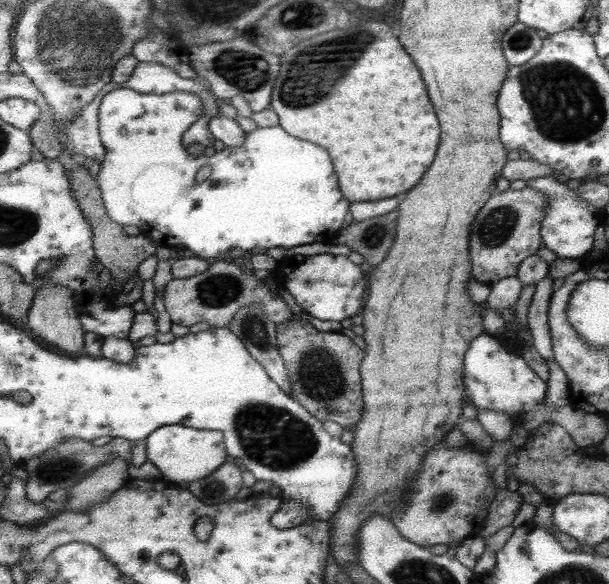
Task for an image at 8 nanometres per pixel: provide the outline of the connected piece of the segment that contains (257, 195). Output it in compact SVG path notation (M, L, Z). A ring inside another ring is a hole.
M120 88L116 91L108 93L105 96L103 105L101 106L101 135L103 137L105 147L107 147L107 158L101 163L99 172L99 181L101 189L103 189L105 205L107 205L109 215L121 223L121 225L135 225L142 233L157 240L161 245L174 247L175 249L190 249L195 255L201 258L209 257L226 257L233 247L241 247L241 249L255 249L255 247L285 247L293 249L299 245L309 245L309 243L327 243L333 244L339 231L345 227L345 219L347 215L352 213L351 201L343 195L341 185L339 185L339 177L335 173L335 165L333 159L329 155L329 151L317 143L309 143L305 139L299 139L297 136L291 135L283 126L277 127L261 127L249 132L247 142L243 146L235 146L230 149L216 151L213 155L193 155L193 151L189 151L187 144L184 142L185 134L191 129L191 126L201 119L205 112L203 99L197 93L173 92L163 95L148 94L139 92L130 88ZM207 165L211 165L215 169L215 179L211 181L197 181L197 175L201 173L201 169L207 169Z

